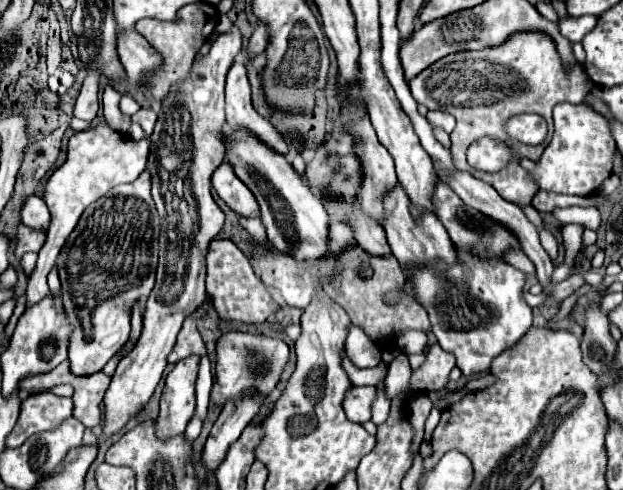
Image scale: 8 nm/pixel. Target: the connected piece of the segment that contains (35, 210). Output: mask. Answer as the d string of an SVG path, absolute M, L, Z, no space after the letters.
M32 195L26 199L26 205L22 207L22 223L30 229L36 229L36 231L48 231L50 211L40 197Z

